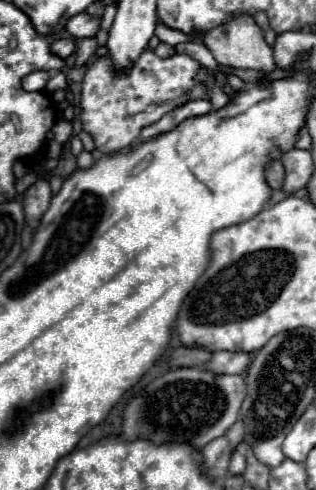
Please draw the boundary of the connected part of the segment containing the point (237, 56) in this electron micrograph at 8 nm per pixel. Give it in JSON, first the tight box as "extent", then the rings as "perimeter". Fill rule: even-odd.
{"extent":[205,16,275,72],"perimeter":[[[237,16],[231,22],[227,22],[221,28],[205,32],[205,46],[211,50],[215,60],[221,66],[233,68],[233,70],[257,70],[257,72],[273,72],[275,62],[273,62],[273,50],[265,44],[261,28],[255,24],[251,16]]]}

